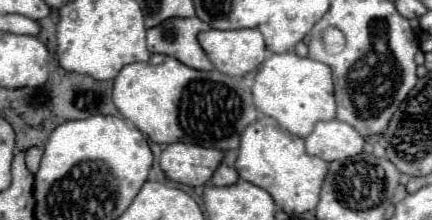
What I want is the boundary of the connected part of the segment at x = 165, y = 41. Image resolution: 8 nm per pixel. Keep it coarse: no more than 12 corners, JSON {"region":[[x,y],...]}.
{"region":[[199,17],[167,19],[147,31],[151,53],[211,71],[197,41]]}

